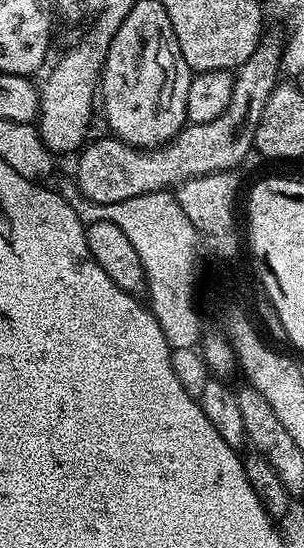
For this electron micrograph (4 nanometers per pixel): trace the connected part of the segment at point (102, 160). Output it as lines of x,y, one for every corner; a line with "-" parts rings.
264,39
255,54
251,54
251,58
236,69
227,110
209,123
186,125
168,143
158,148
133,148
114,136
101,138
95,144
88,143
78,155
80,158
75,172
75,183
80,192
89,201
113,205
129,197
180,187
195,177
239,167
237,165
252,151
259,119
279,83
282,51
278,41

